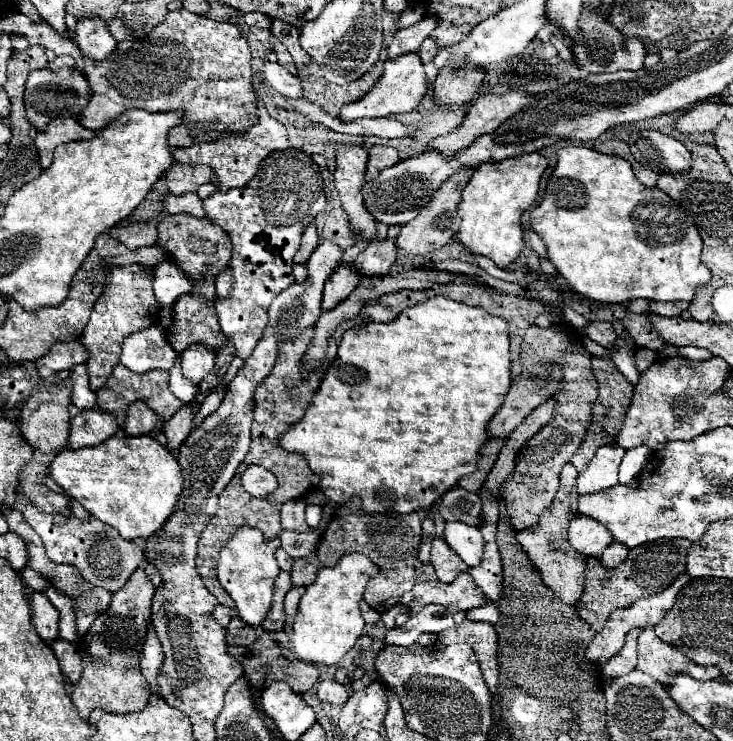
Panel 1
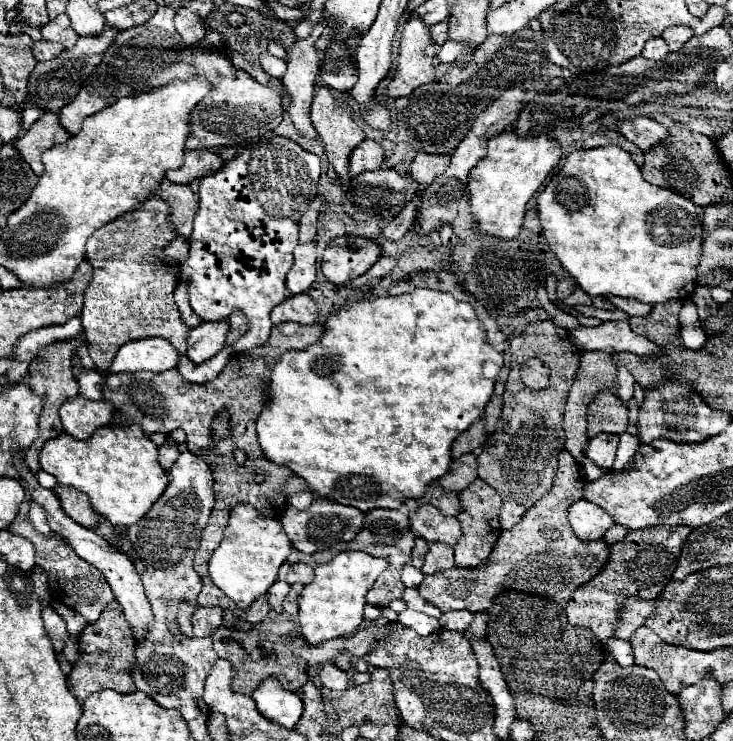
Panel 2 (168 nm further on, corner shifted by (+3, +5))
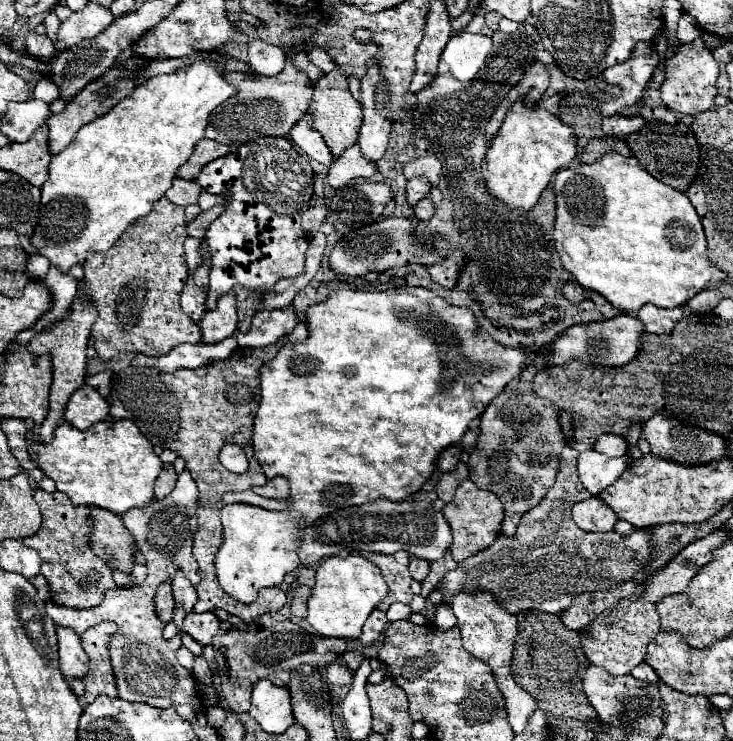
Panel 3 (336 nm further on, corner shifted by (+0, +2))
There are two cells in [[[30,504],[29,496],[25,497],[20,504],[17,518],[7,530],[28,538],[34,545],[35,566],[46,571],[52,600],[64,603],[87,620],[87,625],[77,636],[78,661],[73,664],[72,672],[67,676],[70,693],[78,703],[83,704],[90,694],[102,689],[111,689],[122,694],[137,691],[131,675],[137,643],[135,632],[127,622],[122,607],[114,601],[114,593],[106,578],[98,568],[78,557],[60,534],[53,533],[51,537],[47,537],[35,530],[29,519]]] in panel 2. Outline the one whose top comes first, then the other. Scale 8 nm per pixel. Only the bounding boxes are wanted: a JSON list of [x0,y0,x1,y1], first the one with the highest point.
[[7,496,114,623],[67,602,137,704]]

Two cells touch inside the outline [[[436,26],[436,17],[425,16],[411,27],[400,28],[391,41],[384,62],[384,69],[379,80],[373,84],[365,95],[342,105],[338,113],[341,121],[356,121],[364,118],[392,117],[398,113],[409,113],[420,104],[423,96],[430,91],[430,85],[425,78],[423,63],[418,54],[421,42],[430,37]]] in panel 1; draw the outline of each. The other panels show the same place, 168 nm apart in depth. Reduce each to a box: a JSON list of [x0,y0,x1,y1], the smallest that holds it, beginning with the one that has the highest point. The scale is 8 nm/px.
[[387,16,436,60],[338,52,430,122]]

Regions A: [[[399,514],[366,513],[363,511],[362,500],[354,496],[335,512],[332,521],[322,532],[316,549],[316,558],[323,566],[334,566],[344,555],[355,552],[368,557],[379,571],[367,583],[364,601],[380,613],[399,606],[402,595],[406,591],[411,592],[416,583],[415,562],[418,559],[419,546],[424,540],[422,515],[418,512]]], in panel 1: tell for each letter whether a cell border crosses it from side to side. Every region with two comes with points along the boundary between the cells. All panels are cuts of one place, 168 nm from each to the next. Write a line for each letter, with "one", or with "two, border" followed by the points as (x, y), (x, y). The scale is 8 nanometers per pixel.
A: one

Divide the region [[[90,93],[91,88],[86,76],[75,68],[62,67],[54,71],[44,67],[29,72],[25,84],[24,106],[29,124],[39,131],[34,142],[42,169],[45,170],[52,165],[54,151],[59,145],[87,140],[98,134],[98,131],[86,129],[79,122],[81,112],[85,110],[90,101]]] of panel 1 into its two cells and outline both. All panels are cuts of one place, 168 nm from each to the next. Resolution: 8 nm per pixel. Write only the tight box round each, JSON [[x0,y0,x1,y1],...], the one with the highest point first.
[[24,67,91,132],[34,118,98,169]]

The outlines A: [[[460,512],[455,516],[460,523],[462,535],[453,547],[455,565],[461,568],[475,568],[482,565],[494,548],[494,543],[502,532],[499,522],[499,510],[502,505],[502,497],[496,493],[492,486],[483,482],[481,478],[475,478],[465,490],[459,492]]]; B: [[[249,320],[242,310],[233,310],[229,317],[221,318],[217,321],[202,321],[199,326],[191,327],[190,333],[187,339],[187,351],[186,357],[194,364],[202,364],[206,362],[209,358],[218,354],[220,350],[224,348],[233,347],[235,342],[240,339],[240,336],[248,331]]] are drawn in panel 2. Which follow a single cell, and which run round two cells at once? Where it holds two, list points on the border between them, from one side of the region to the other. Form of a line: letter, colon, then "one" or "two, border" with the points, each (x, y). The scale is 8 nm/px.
A: one
B: two, border (229, 317), (224, 341), (226, 347)

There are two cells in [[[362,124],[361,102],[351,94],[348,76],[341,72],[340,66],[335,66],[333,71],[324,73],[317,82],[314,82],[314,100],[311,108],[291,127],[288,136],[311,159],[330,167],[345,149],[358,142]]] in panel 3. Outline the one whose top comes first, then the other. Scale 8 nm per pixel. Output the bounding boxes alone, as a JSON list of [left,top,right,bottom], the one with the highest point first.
[[310,66,363,160],[289,110,333,167]]

